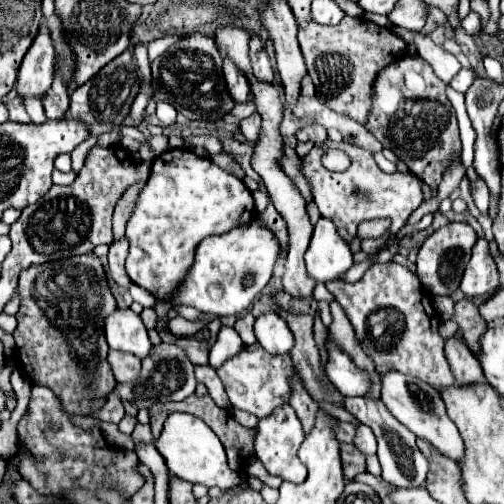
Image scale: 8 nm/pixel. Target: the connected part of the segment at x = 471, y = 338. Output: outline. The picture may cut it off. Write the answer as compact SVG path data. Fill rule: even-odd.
M467 298L455 302L455 314L453 314L451 320L459 326L459 334L461 334L463 342L469 346L469 350L473 354L477 354L477 350L479 350L479 336L487 328L487 322L479 316L477 306L471 300L467 300Z

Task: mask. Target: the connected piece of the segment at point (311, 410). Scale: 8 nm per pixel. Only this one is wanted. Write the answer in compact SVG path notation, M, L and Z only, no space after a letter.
M295 376L295 380L297 380L297 386L295 386L295 394L291 396L289 404L291 404L291 408L297 412L301 424L303 424L303 432L305 432L305 436L307 436L307 434L313 430L313 426L315 426L315 414L317 414L319 406L317 406L317 402L305 392L305 388L301 386L301 380L299 380L297 376Z

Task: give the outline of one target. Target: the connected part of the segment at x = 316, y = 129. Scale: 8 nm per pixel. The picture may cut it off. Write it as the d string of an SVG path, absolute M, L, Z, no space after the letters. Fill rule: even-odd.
M305 126L305 128L299 130L295 136L297 136L299 142L313 140L315 144L321 144L321 142L327 138L327 130L325 130L323 126Z

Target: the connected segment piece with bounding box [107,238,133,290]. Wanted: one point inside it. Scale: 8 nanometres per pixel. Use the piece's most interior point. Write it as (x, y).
(118, 250)

